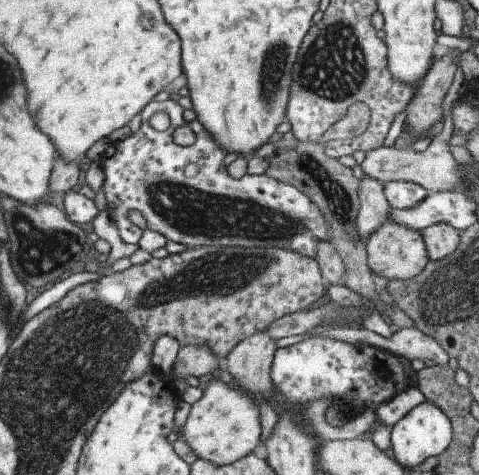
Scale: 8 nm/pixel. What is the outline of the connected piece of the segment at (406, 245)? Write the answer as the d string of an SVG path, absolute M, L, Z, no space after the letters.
M387 218L385 222L379 224L379 228L369 234L365 242L366 262L369 269L386 278L387 281L411 279L420 274L427 264L427 250L421 232L405 228L393 220Z

